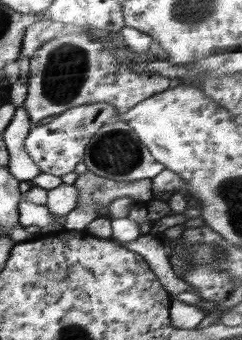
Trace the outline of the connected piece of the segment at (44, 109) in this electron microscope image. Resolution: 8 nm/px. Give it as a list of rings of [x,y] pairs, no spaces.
[[[92,27],[70,28],[64,34],[44,42],[29,58],[28,94],[24,107],[32,124],[41,124],[68,109],[92,103],[106,102],[122,115],[143,100],[166,91],[170,82],[166,76],[134,72],[112,55],[112,50],[122,42],[124,39],[119,32]]]

